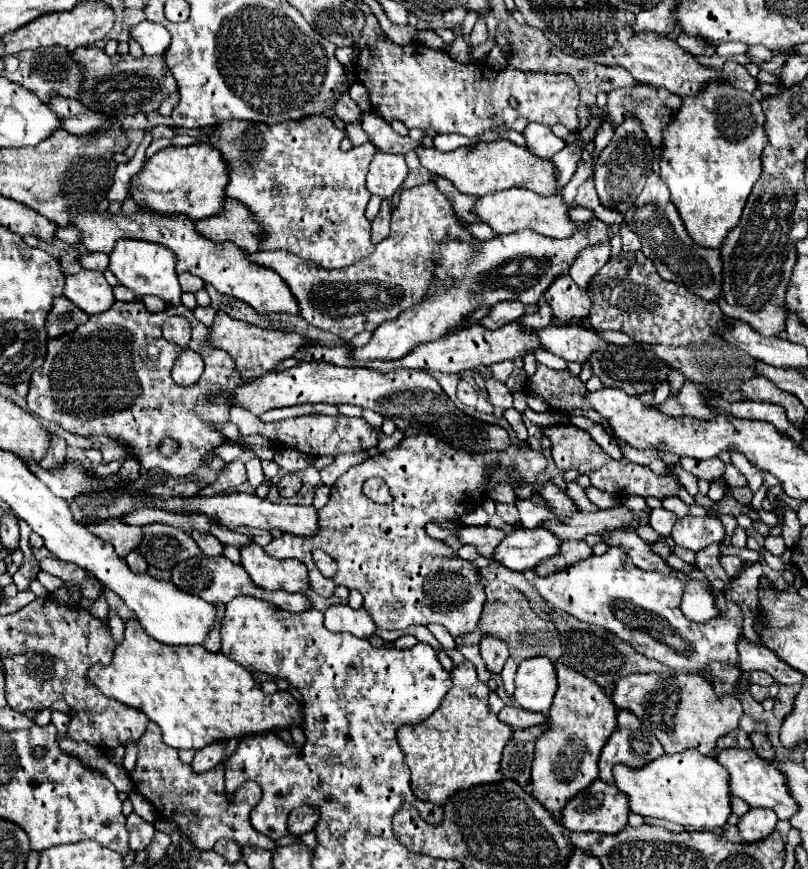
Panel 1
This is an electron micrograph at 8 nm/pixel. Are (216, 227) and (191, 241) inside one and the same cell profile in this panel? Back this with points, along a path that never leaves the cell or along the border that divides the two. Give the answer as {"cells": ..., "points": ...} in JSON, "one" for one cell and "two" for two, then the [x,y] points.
{"cells":"two","points":[[195,222],[199,234],[205,235],[205,238],[219,244],[235,243],[249,254]]}

